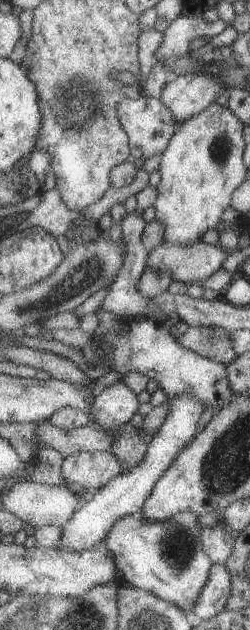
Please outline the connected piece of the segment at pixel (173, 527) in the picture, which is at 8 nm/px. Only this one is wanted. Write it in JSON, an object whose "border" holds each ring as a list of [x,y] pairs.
{"border":[[[141,509],[131,516],[122,518],[111,529],[111,532],[104,540],[109,550],[116,556],[118,567],[124,574],[127,581],[136,587],[150,590],[161,598],[174,602],[177,606],[183,607],[187,612],[198,606],[198,600],[204,588],[211,578],[211,571],[215,562],[207,552],[202,541],[204,528],[199,522],[199,514],[192,510],[186,510],[174,514],[164,521],[155,522],[146,517],[146,512]]]}

